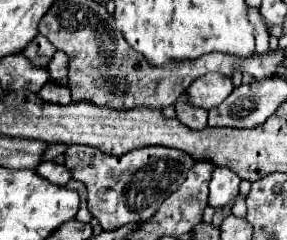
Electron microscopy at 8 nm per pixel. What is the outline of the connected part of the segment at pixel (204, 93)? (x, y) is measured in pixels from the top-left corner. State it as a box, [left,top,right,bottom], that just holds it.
[187,75,235,107]

